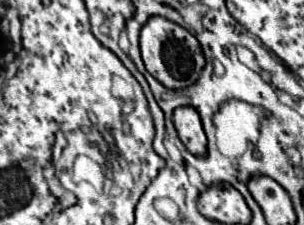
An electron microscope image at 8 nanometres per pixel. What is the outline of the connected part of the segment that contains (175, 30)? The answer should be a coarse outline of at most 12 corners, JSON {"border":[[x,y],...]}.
{"border":[[163,16],[143,24],[147,72],[167,88],[193,84],[201,44]]}

